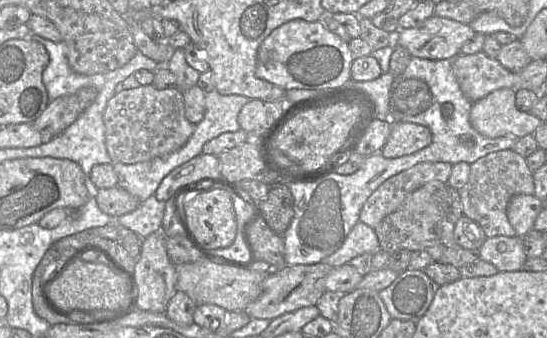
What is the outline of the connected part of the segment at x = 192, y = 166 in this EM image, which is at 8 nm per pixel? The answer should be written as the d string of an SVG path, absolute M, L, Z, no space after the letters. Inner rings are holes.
M200 154L166 175L155 191L155 197L163 202L171 200L173 204L186 187L218 175L221 175L218 156Z

